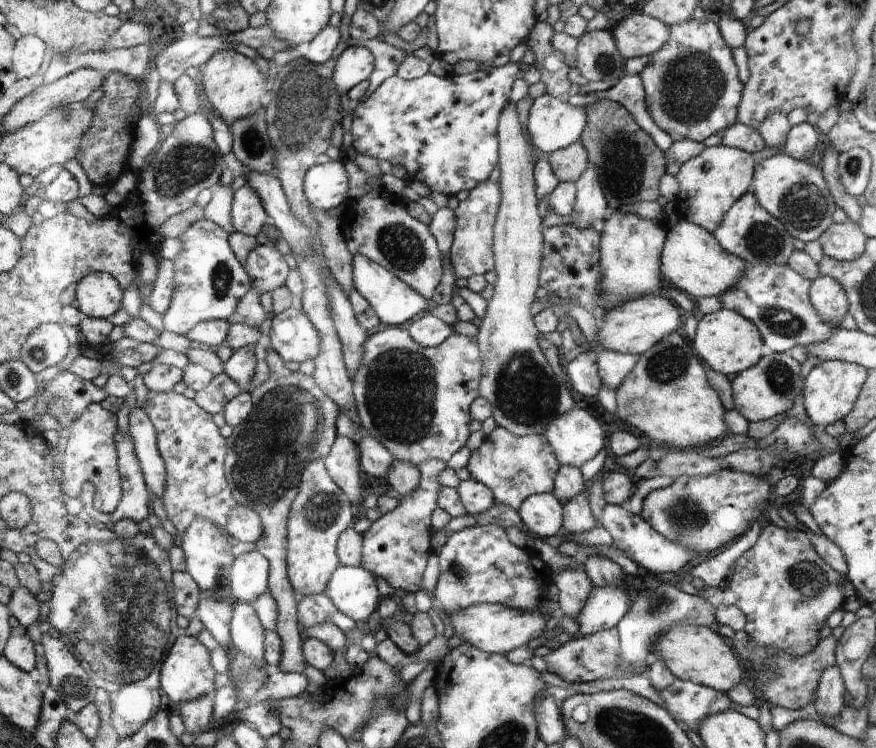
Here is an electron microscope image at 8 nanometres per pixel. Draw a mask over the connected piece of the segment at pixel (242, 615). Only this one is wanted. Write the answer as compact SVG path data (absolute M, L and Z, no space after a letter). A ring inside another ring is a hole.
M235 602L233 638L237 650L258 665L264 665L264 628L250 603Z

